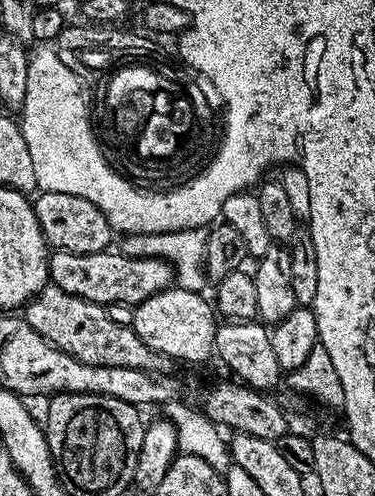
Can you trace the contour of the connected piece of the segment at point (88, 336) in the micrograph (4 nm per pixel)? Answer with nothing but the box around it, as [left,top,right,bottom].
[23,284,171,372]

